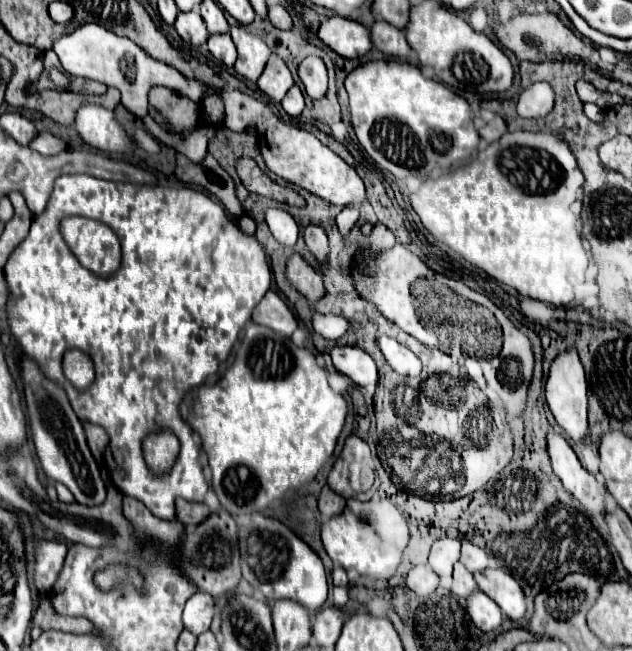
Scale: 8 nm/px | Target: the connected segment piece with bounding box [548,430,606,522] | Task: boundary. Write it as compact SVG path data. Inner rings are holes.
M548 432L548 452L552 458L552 468L554 474L562 480L564 488L582 502L582 506L592 514L594 520L602 522L602 510L604 506L604 490L602 486L594 480L592 474L588 474L582 464L578 462L574 450L556 432Z

